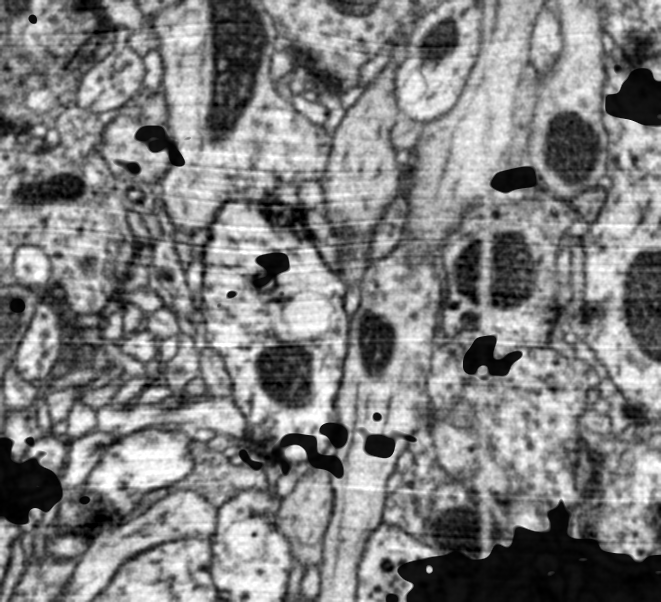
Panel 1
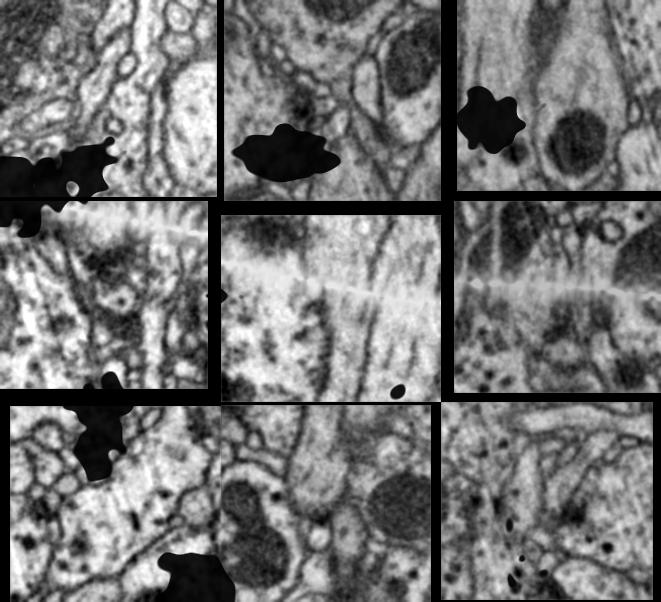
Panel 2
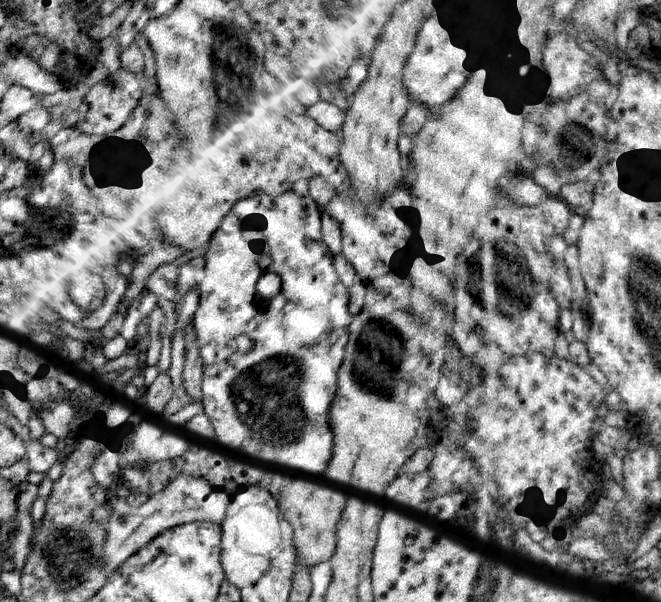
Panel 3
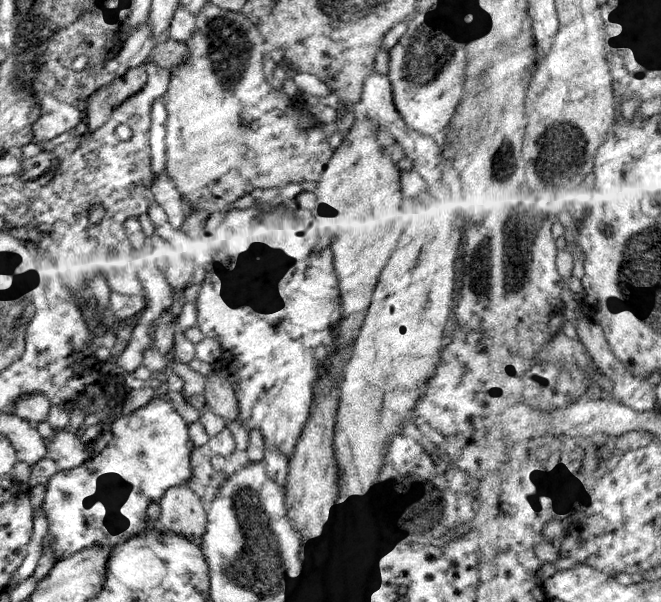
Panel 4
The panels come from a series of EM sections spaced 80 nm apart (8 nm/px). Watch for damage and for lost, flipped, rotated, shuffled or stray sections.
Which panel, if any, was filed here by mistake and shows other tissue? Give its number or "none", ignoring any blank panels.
none

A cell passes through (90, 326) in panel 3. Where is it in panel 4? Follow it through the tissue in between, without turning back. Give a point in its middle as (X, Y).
(48, 213)

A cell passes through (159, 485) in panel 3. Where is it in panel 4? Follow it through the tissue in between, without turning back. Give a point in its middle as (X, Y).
(203, 481)

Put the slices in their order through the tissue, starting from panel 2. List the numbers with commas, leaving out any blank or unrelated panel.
2, 4, 1, 3

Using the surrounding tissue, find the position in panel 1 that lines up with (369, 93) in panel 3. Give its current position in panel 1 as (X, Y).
(371, 98)

